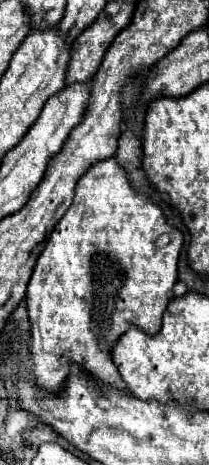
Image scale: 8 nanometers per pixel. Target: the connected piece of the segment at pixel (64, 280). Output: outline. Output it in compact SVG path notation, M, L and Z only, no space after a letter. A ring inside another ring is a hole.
M115 158L99 160L97 164L89 166L89 170L77 180L73 204L69 206L69 210L63 214L63 218L57 222L51 236L47 238L47 244L37 258L37 264L33 268L33 274L31 274L29 286L27 286L25 300L27 300L27 310L29 310L29 322L31 322L31 358L33 358L33 374L35 374L35 380L39 382L39 386L57 390L57 386L61 386L61 382L65 382L65 374L69 374L69 362L77 362L87 374L93 374L93 378L99 378L101 382L109 382L111 386L125 390L125 384L117 372L117 366L109 358L111 344L113 344L113 340L119 338L121 332L125 332L129 328L129 324L135 324L149 334L157 334L157 330L161 330L161 318L163 318L163 312L167 310L169 300L173 298L173 284L177 282L177 262L179 262L181 246L183 246L183 234L179 232L179 229L168 224L163 210L151 198L147 198L143 192L139 192L137 188L131 186L127 172L117 164Z

